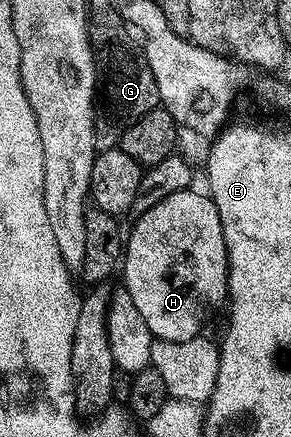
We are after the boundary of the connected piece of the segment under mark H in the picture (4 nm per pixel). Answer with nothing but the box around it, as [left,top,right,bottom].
[123,187,229,341]

